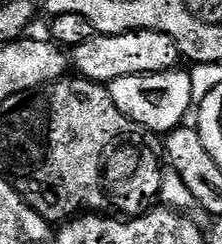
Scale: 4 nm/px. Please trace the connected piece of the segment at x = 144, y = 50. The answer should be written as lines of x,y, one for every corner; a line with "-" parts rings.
132,29
129,33
97,33
87,39
87,43
79,43
79,47
71,50
72,68
88,81
98,83
108,83
124,77
142,77
152,73
171,73
182,61
179,47
169,35
146,29

